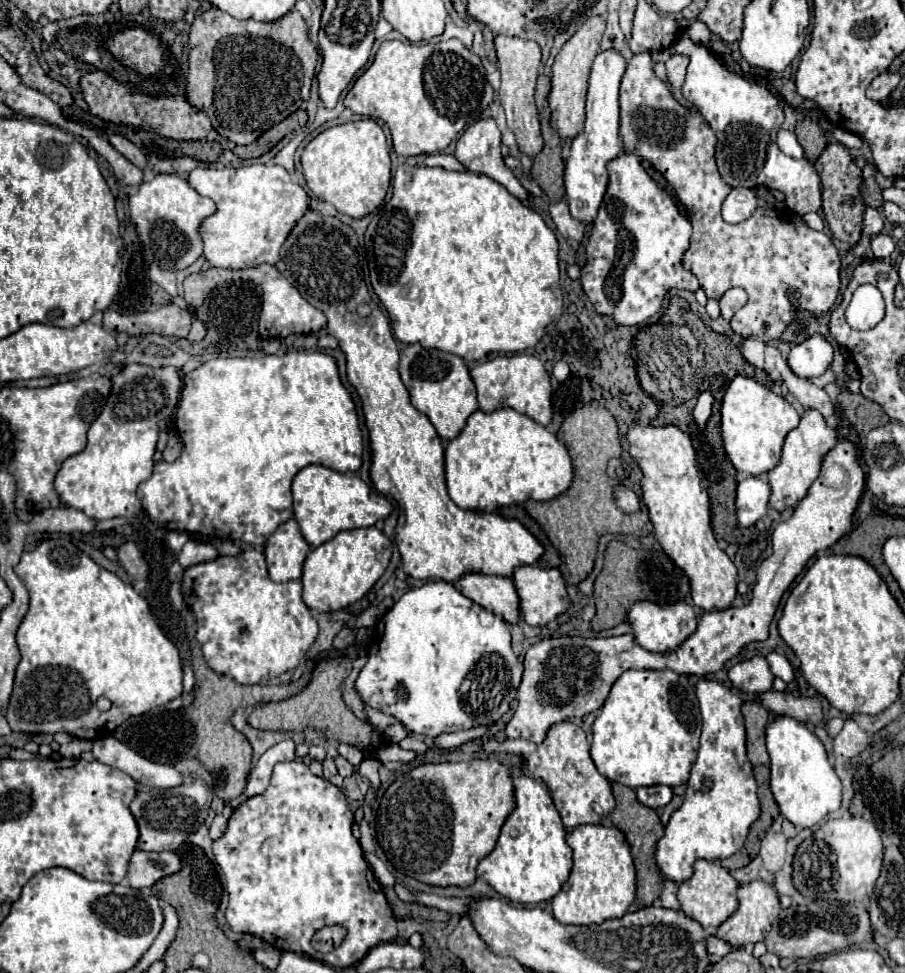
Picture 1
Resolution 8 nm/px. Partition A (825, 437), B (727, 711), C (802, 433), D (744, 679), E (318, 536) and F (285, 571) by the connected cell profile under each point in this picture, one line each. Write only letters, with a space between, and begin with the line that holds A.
A C
B
D
E
F

